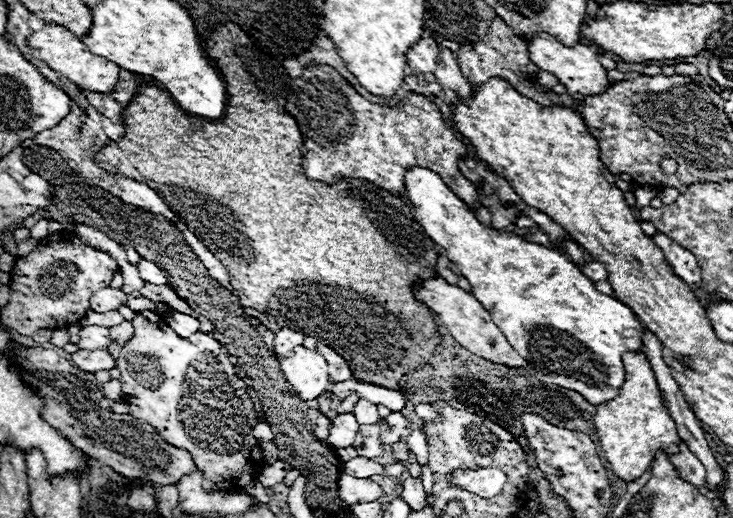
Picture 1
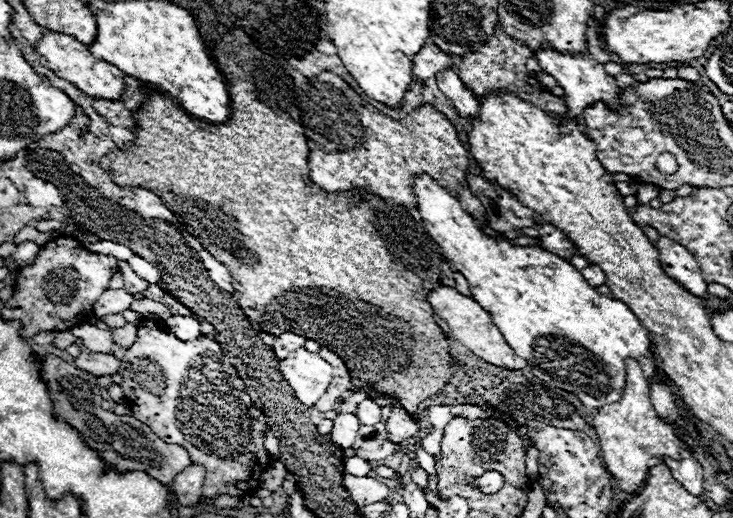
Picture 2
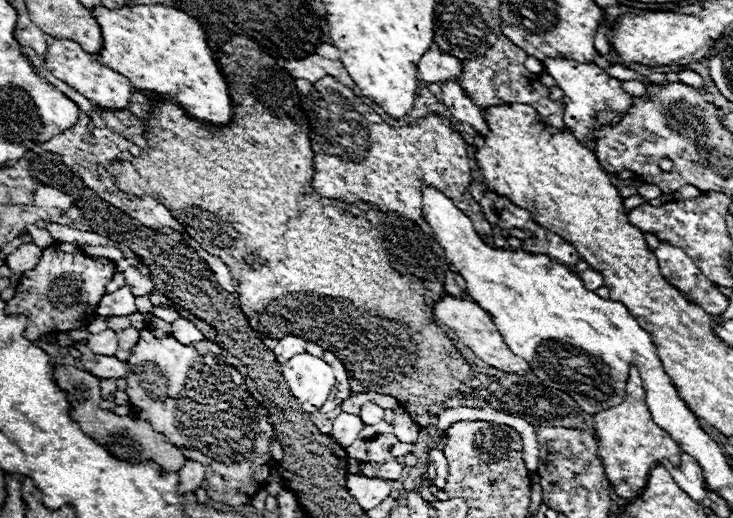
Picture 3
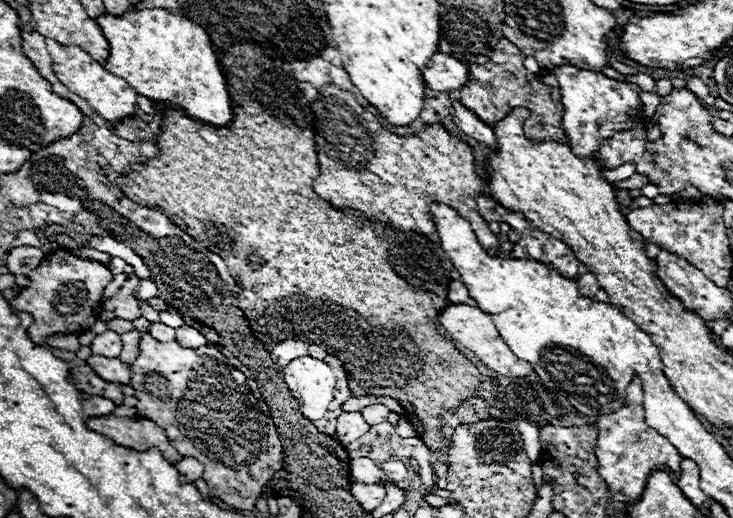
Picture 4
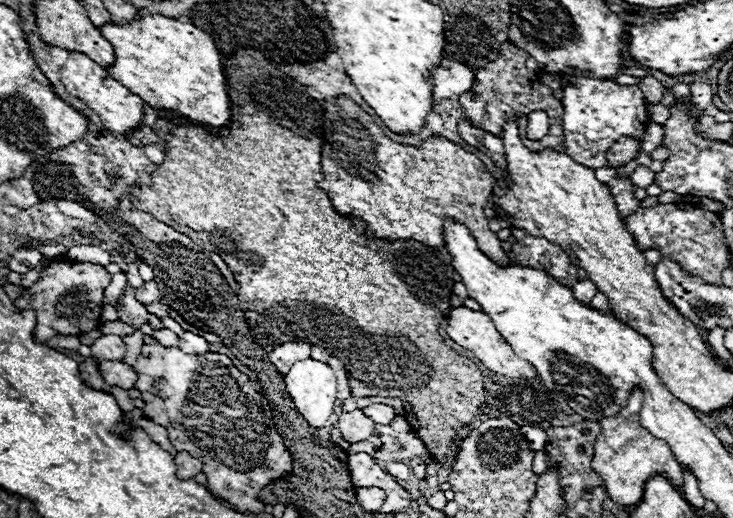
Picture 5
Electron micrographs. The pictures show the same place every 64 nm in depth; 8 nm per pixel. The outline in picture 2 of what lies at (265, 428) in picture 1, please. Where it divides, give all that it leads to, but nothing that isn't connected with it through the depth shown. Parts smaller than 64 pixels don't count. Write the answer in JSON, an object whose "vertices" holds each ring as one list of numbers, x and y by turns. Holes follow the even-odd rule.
{"vertices":[[270,429,264,431,264,446,271,456,280,455,278,439,271,433]]}

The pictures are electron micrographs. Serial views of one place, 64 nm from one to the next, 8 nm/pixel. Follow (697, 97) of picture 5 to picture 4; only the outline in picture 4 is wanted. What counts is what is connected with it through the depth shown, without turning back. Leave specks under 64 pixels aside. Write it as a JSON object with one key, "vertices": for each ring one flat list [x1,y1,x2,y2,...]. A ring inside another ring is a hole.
{"vertices":[[688,76,688,78,686,78,686,86,688,86,688,90,692,90,702,102,704,102,706,96,710,94,710,92,708,92,708,86,706,86,698,76]]}

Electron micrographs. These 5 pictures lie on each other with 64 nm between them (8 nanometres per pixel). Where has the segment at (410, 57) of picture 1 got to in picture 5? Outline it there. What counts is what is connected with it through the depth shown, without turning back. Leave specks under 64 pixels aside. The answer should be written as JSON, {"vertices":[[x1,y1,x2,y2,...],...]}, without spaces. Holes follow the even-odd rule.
{"vertices":[[442,56,440,66,432,72,432,86,436,98,460,96,474,84,474,70]]}

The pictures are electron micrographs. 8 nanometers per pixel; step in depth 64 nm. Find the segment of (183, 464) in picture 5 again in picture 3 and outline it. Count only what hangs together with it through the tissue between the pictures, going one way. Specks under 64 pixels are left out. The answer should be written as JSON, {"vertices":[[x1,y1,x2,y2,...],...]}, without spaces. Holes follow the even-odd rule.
{"vertices":[[188,460,182,470,178,470,178,492,196,492,204,480,204,466,200,462]]}

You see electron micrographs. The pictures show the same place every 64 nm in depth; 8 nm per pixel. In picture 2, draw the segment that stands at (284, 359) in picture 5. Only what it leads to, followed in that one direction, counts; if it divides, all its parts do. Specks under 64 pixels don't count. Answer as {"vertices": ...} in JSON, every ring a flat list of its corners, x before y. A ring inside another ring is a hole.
{"vertices":[[282,332,280,336,274,338,272,350,274,350,274,354,276,354,278,358,286,358,286,354,298,350,298,346,304,346,304,342,306,342,304,336,298,336,298,334,294,334,294,332]]}

